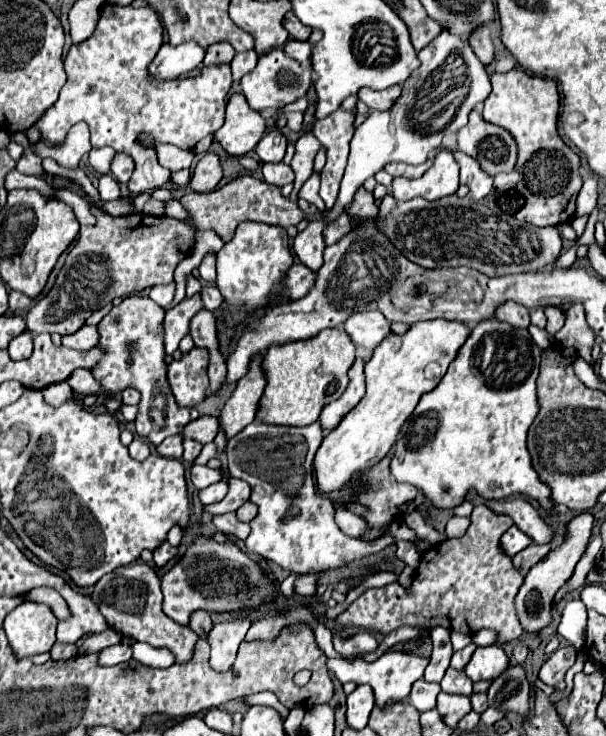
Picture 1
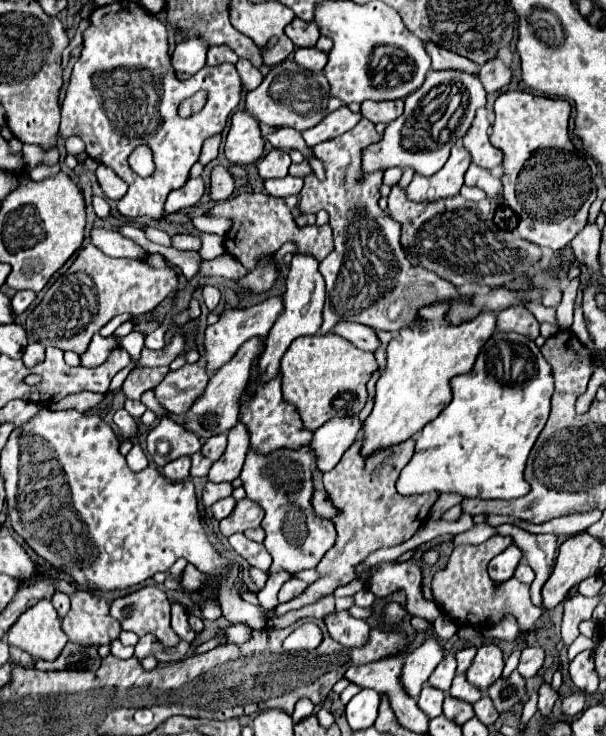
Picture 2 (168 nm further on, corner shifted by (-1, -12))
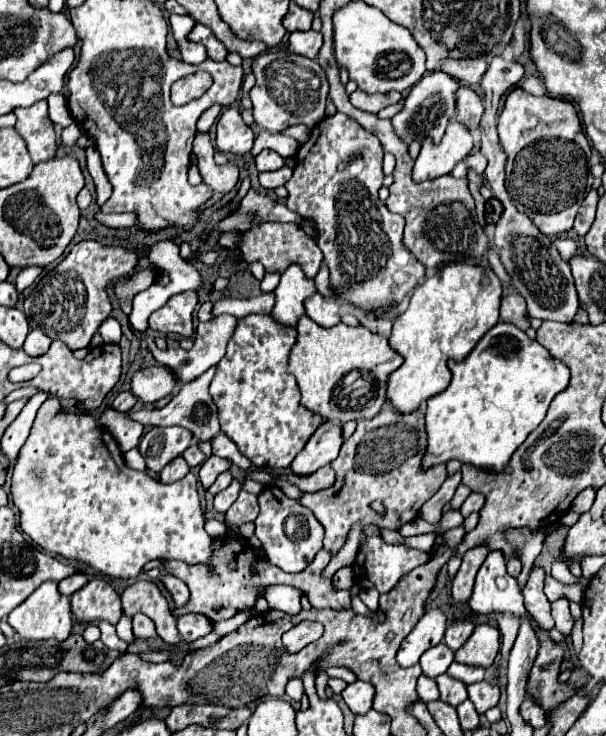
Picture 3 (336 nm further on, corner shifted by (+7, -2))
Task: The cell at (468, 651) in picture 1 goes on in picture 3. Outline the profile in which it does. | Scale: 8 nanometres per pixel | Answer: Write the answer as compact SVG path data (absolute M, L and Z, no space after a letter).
M456 622L456 624L448 626L448 628L446 628L446 636L444 636L446 646L456 652L456 650L470 638L472 630L474 630L472 622Z

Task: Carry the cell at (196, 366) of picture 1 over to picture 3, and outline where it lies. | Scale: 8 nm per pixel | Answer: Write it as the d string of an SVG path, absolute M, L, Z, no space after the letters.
M164 366L142 368L132 378L132 394L142 402L156 402L160 398L170 396L178 388L176 378L164 370Z

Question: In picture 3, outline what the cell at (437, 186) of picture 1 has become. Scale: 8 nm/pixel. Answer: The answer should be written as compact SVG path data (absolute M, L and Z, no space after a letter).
M450 120L446 134L440 144L432 144L430 140L424 142L420 156L412 168L412 180L416 184L424 180L434 180L446 176L454 170L454 166L466 158L472 150L472 136L466 126L456 120Z

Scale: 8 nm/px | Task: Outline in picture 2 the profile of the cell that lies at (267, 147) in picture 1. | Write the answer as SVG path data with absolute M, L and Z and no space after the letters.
M272 150L268 156L264 156L258 164L258 172L264 180L268 178L284 178L288 176L288 168L290 168L292 160L284 150Z

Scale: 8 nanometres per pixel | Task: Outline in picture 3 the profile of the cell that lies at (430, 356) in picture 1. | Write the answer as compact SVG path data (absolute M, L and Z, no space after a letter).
M448 264L440 268L436 276L428 278L412 292L408 310L394 320L394 328L388 338L390 346L404 358L404 364L390 374L388 390L386 390L388 404L396 408L398 414L410 414L418 410L422 402L448 388L450 384L448 360L456 360L456 362L464 360L470 354L470 350L478 344L478 340L498 322L500 296L502 296L502 282L496 278L496 274L490 268L472 266L472 264Z

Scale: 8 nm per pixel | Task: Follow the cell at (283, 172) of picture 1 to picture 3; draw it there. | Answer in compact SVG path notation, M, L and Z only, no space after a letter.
M282 166L282 168L276 170L276 172L262 172L258 178L260 178L260 184L262 184L264 188L274 190L274 188L278 188L278 186L284 186L284 184L288 182L288 178L292 178L292 168Z

